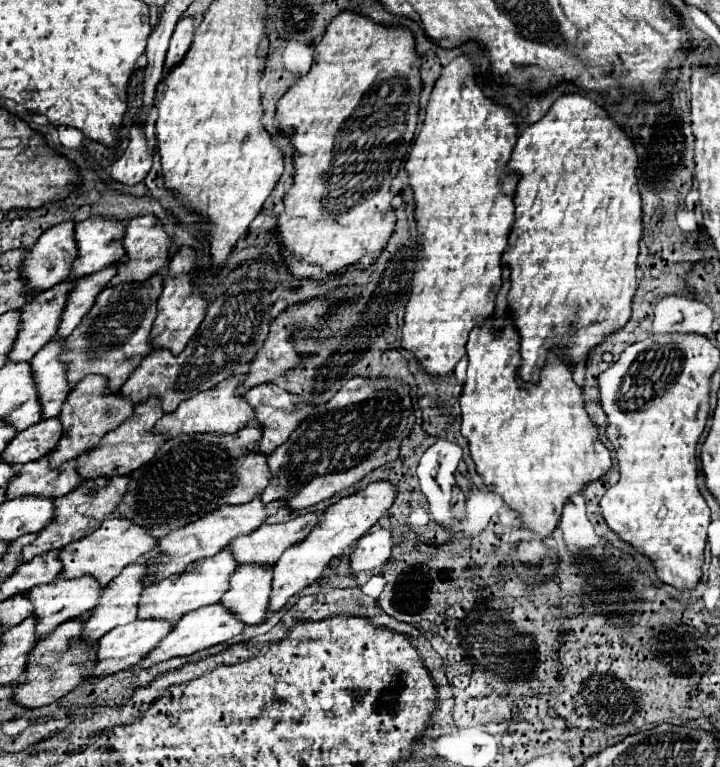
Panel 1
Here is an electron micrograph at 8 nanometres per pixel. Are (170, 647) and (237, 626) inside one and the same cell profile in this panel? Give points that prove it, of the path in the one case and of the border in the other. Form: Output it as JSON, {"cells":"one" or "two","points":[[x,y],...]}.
{"cells":"one","points":[[209,631]]}

